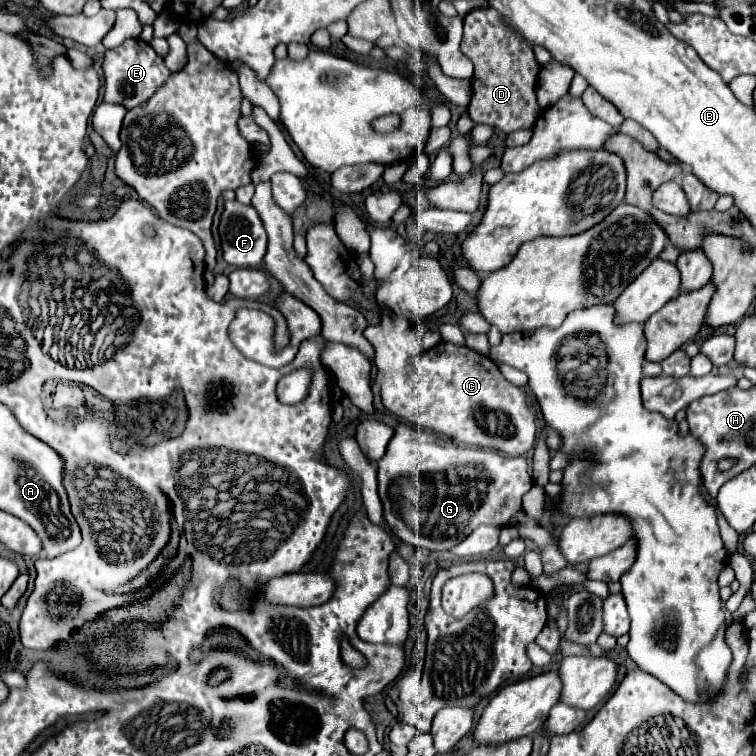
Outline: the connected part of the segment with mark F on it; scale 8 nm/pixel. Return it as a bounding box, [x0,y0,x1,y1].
[220,200,266,266]

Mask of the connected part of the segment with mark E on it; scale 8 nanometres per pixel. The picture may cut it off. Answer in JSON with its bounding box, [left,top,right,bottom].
[104,38,170,108]

